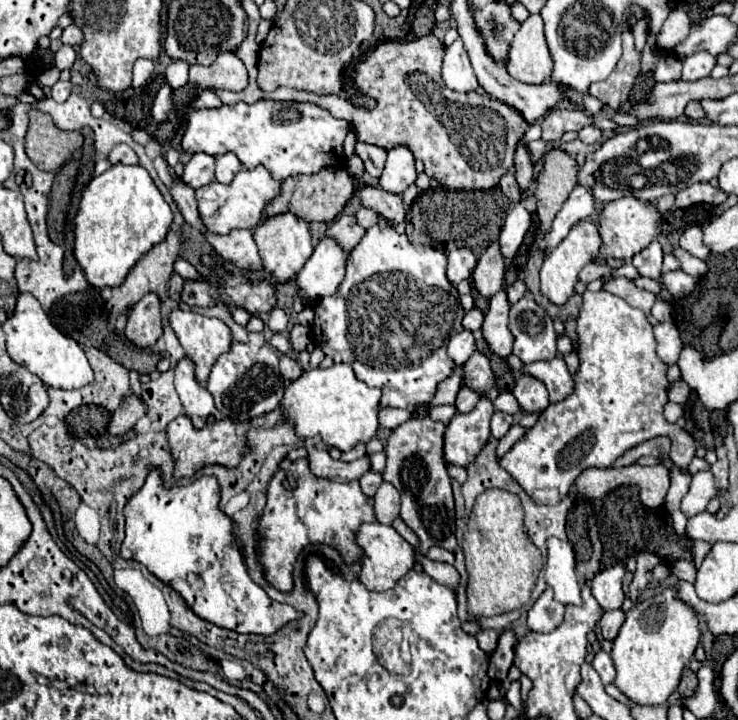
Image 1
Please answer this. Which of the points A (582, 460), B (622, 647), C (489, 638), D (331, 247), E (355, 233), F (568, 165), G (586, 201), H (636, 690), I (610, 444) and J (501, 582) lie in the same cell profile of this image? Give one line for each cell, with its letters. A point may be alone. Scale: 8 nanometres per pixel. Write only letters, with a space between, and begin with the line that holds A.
A I
B H
C
D
E
F
G
J

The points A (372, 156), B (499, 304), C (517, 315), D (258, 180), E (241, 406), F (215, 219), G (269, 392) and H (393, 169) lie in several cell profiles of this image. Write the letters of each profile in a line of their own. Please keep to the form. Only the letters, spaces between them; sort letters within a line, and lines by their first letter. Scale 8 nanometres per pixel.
A
B
C
D F
E G
H

